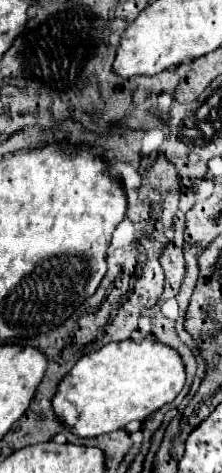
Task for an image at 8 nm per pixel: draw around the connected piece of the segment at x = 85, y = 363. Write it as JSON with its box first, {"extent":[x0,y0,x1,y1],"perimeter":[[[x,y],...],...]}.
{"extent":[52,340,186,438],"perimeter":[[[132,340],[110,342],[94,352],[88,352],[88,356],[82,356],[78,364],[74,364],[74,368],[58,382],[58,392],[54,394],[52,400],[54,414],[58,416],[58,420],[62,420],[62,424],[72,434],[80,438],[92,438],[106,432],[122,430],[132,420],[142,422],[148,414],[172,402],[182,390],[184,382],[186,382],[184,364],[180,360],[180,354],[174,348],[164,346],[156,340],[144,340],[142,344],[136,344]]]}

